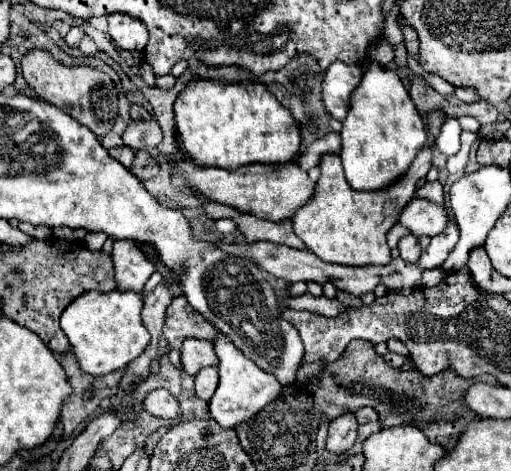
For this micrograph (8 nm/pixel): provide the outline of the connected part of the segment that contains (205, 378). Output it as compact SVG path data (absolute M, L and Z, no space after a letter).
M204 368L194 378L194 392L202 400L210 400L218 386L218 368Z

